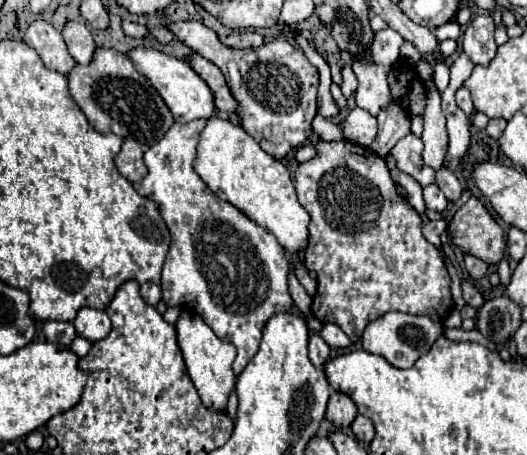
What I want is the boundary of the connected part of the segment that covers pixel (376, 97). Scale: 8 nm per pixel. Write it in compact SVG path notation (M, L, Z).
M386 27L382 31L376 31L374 33L374 39L370 43L370 53L366 57L352 57L350 59L350 67L358 79L358 91L356 91L356 107L360 109L366 109L368 113L376 115L380 109L384 109L390 101L392 101L392 95L390 95L390 87L388 87L388 73L392 71L392 65L398 61L400 57L400 47L402 47L404 39L400 33L396 33L394 29Z

